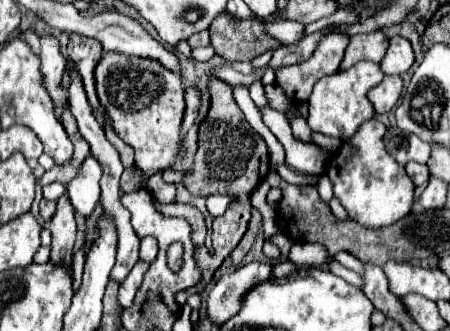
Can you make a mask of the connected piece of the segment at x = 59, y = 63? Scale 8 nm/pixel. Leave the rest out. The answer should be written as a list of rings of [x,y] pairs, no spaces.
[[[43,35],[41,37],[41,71],[45,75],[45,87],[49,89],[49,95],[53,97],[53,103],[57,107],[63,107],[67,103],[65,89],[59,87],[67,59],[63,57],[59,49],[59,39],[55,35]]]

